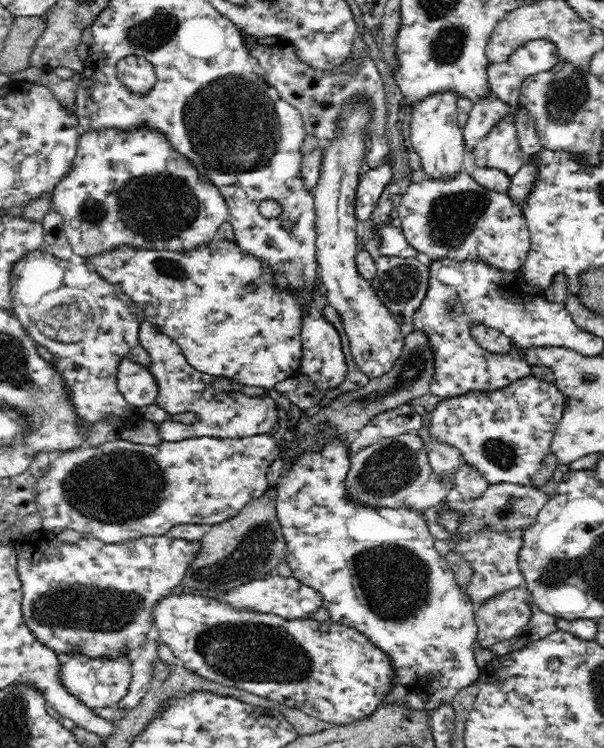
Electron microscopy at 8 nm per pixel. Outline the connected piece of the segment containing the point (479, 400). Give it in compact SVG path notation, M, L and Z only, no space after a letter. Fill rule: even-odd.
M528 375L494 394L444 399L429 414L430 433L433 438L455 444L462 451L463 460L475 464L491 483L530 485L544 457L551 452L554 432L572 401L553 382Z

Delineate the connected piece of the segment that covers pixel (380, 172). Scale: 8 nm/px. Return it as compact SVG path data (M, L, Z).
M388 164L382 165L379 169L366 171L361 176L361 184L358 185L357 192L357 217L359 220L368 222L368 217L378 206L378 200L390 182L392 182L392 166Z

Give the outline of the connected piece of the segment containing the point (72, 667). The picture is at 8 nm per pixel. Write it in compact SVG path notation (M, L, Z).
M74 643L58 656L58 681L89 709L114 707L126 694L133 677L132 662L128 659L126 651L116 650L107 654L92 655L82 649L81 643Z

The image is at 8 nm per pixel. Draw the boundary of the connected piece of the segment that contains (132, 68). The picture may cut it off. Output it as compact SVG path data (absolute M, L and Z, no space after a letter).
M127 56L117 61L117 77L126 92L138 99L153 92L158 77L153 64L144 56Z

